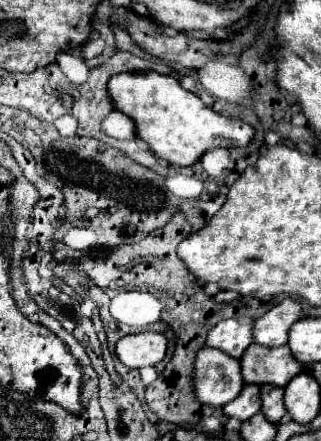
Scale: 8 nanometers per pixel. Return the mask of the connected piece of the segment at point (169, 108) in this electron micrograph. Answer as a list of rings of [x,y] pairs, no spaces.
[[[153,70],[123,72],[111,76],[107,86],[115,108],[127,112],[135,120],[137,136],[149,144],[155,156],[171,166],[191,166],[211,148],[243,148],[255,136],[251,124],[217,114],[211,106],[205,106],[197,94],[183,90],[173,76]]]

